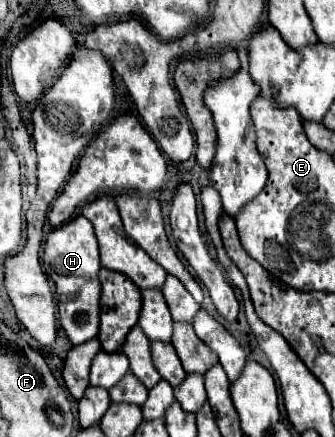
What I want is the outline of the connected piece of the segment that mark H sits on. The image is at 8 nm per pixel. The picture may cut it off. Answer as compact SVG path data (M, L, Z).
M84 216L72 218L64 228L56 228L48 234L44 244L44 270L56 286L58 298L58 320L68 340L78 346L86 340L98 336L98 316L100 316L100 256L98 240L92 224Z

